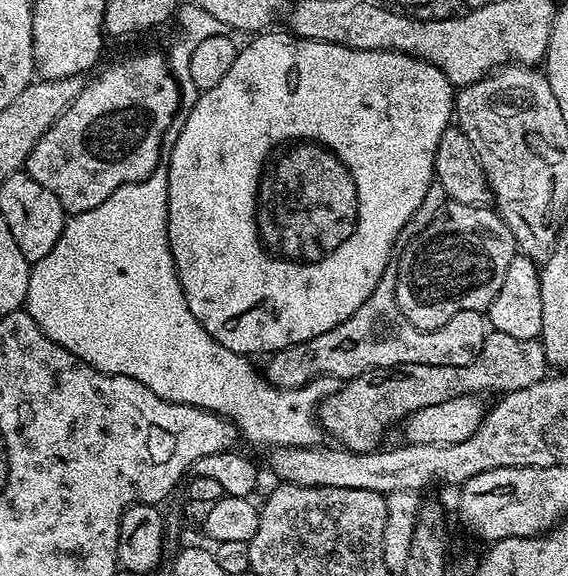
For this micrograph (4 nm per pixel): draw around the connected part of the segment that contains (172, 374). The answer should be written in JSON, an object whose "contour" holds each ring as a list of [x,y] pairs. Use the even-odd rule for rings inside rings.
{"contour":[[[165,166],[157,167],[146,180],[119,186],[119,190],[115,190],[115,194],[111,194],[111,198],[107,198],[107,202],[95,206],[95,210],[70,215],[66,219],[63,234],[59,238],[59,242],[55,242],[51,254],[47,254],[47,258],[36,261],[30,267],[29,285],[27,286],[23,308],[31,318],[35,318],[39,330],[43,330],[43,334],[47,334],[47,338],[51,338],[51,342],[71,350],[71,354],[75,354],[95,370],[106,372],[112,376],[135,378],[146,384],[151,390],[155,390],[155,394],[159,394],[159,398],[163,398],[167,402],[195,406],[219,414],[227,420],[232,420],[244,439],[246,436],[251,443],[258,444],[259,447],[265,448],[264,450],[312,448],[320,445],[323,429],[317,418],[317,410],[325,401],[325,397],[335,394],[342,386],[342,381],[336,380],[333,376],[316,376],[310,384],[304,384],[301,388],[277,388],[274,384],[270,384],[258,369],[257,372],[253,369],[254,361],[250,357],[240,356],[235,354],[233,350],[227,350],[227,346],[215,342],[215,338],[211,338],[211,334],[207,334],[207,330],[203,330],[203,326],[199,326],[195,314],[191,314],[191,310],[187,306],[183,286],[177,277],[175,258],[169,249],[169,170]]]}

